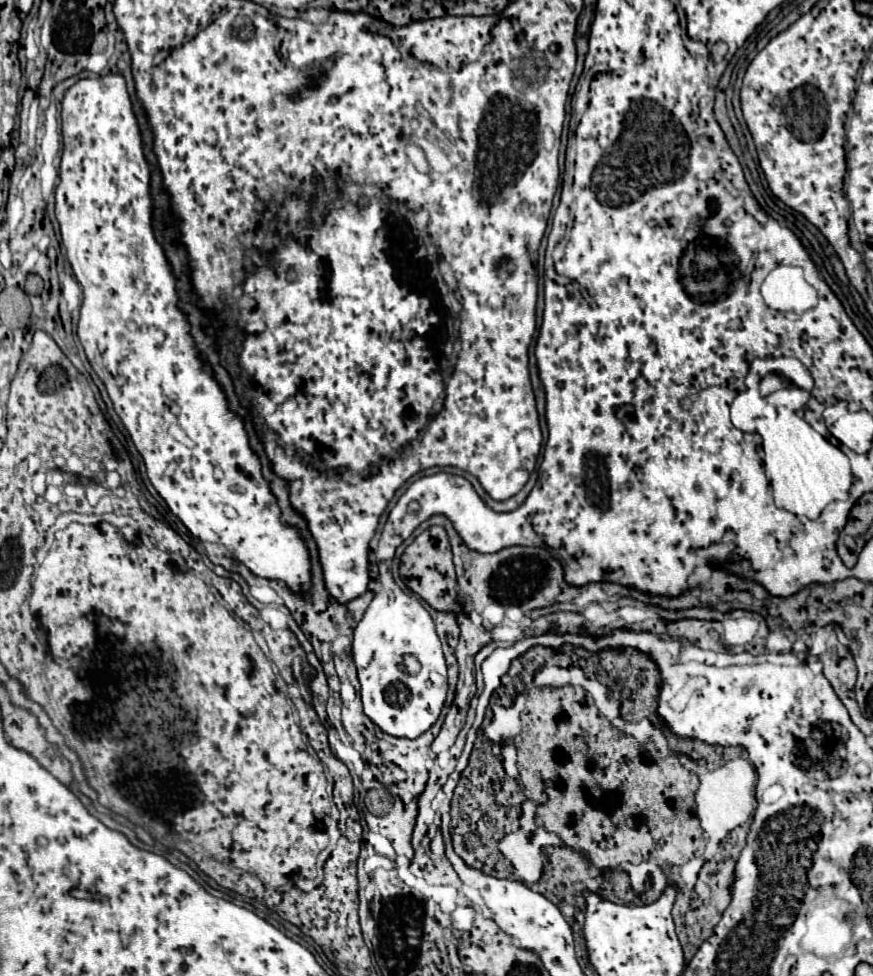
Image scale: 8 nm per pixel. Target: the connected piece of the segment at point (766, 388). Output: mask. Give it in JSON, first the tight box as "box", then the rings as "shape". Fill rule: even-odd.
{"box":[760,377,786,395],"shape":[[[766,377],[760,385],[760,393],[768,395],[770,391],[776,391],[778,387],[786,387],[786,381],[782,377]]]}

